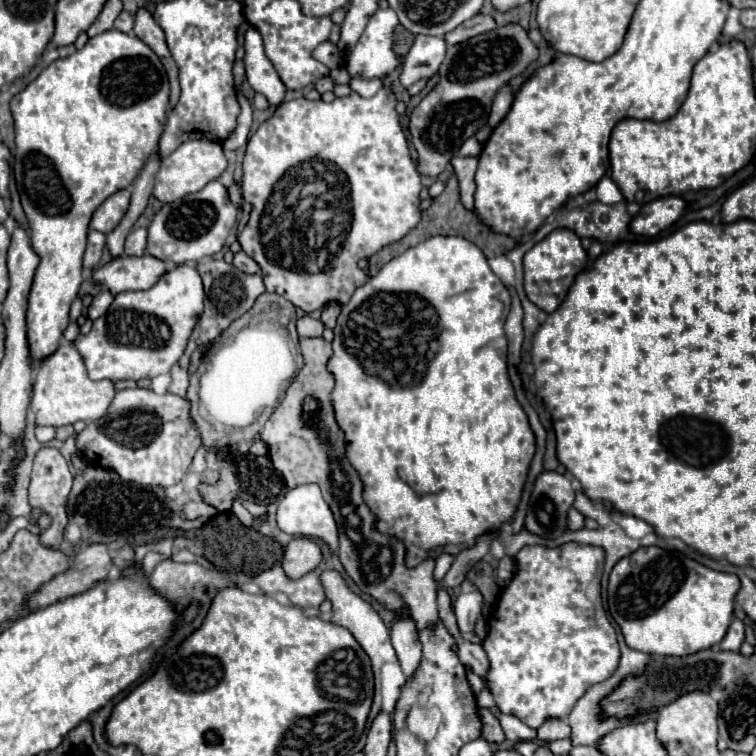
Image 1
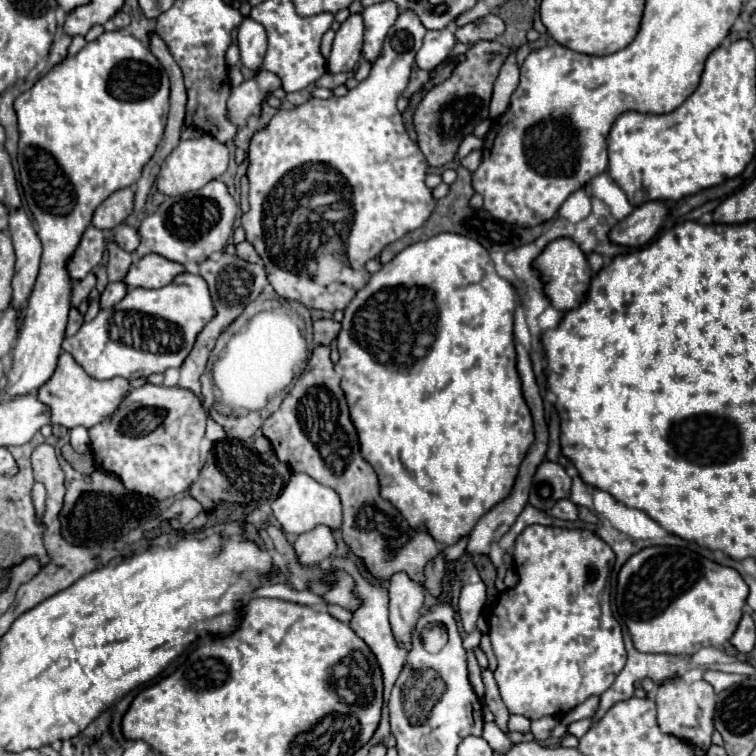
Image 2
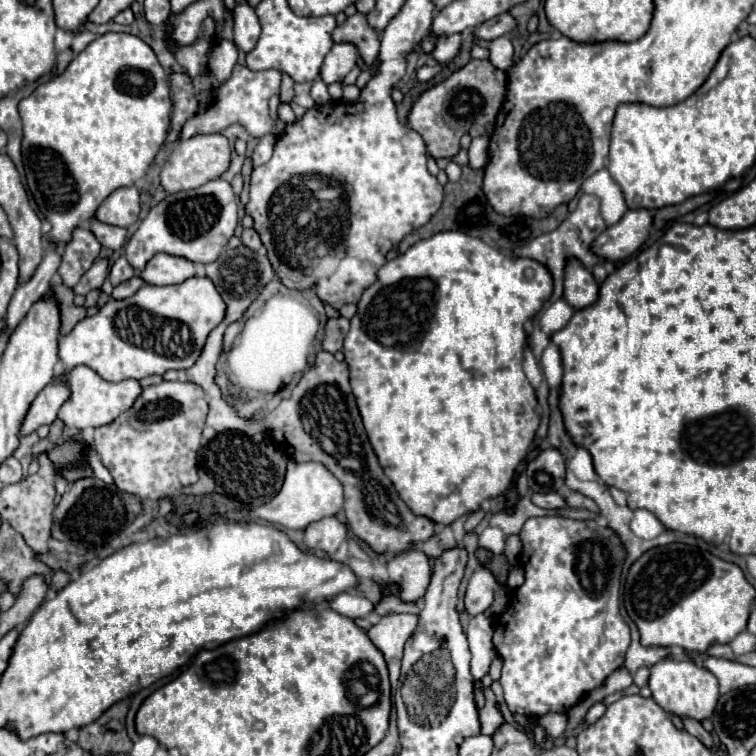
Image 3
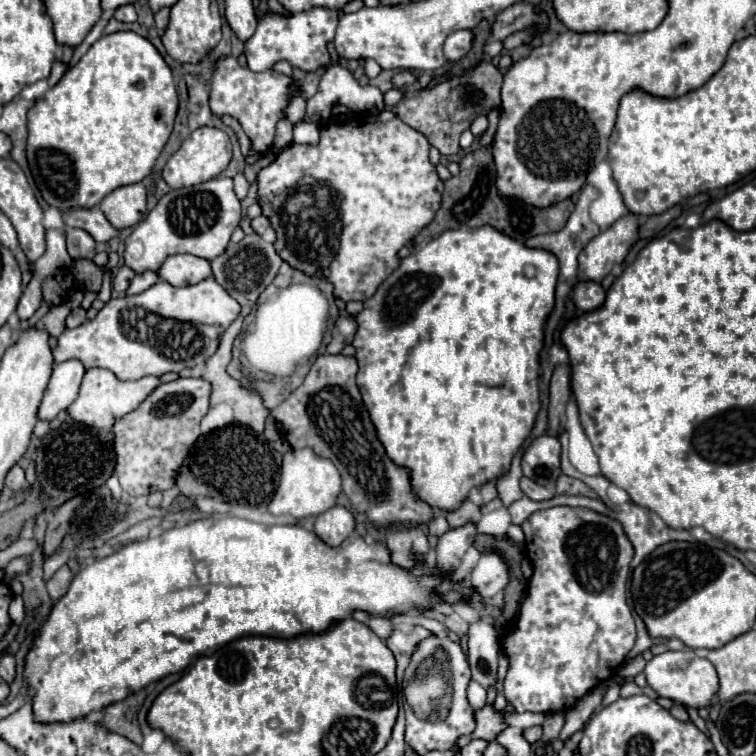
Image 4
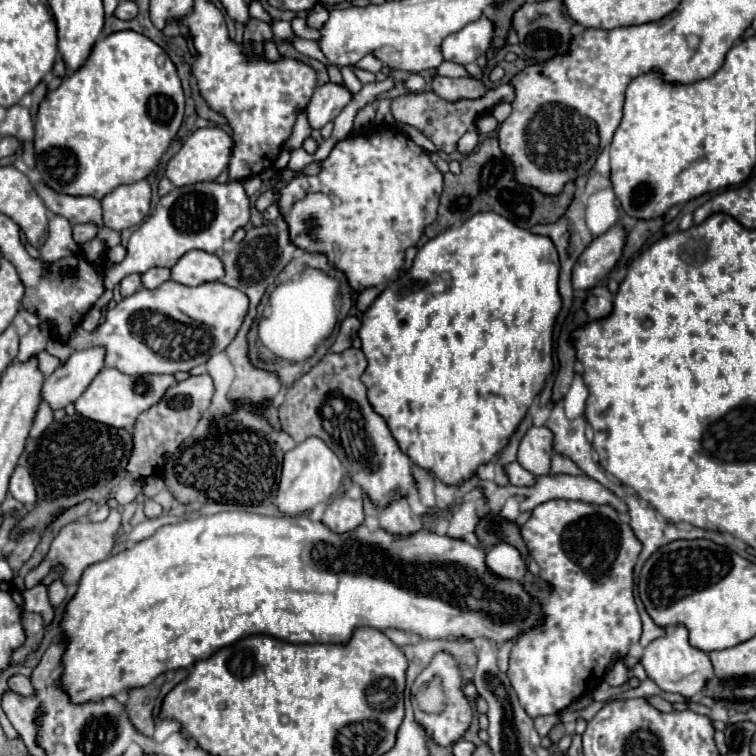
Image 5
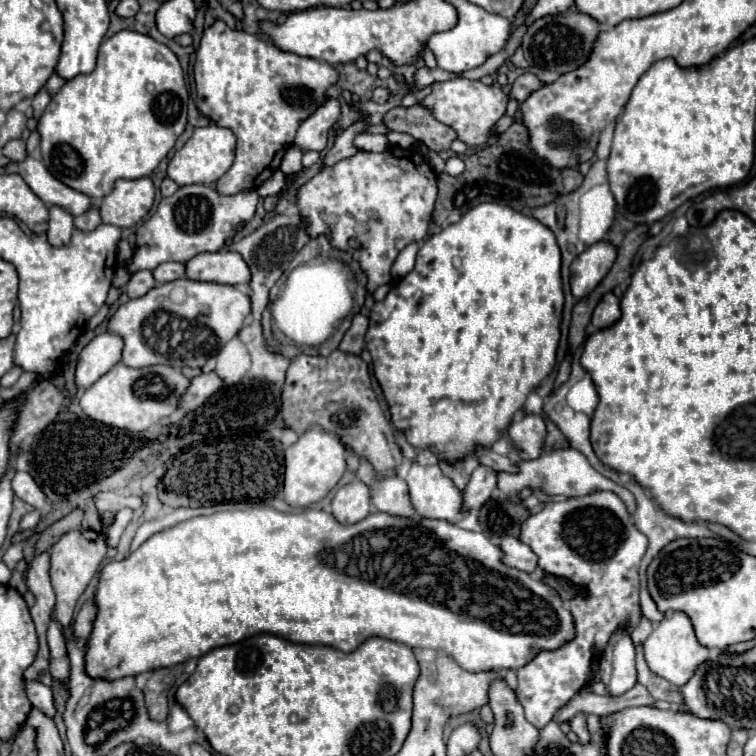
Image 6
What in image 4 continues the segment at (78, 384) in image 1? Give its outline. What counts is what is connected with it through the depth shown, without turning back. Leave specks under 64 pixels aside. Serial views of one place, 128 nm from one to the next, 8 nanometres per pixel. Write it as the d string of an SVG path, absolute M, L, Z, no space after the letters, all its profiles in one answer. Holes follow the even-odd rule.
M90 368L84 374L78 398L68 406L68 416L80 424L88 424L92 428L110 430L116 420L126 416L128 412L136 410L138 404L158 386L156 376L144 376L140 380L118 380L110 370L104 368Z

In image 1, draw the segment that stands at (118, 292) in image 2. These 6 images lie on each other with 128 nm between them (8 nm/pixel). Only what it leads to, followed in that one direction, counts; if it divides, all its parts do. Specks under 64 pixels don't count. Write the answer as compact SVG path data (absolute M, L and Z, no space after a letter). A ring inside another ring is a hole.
M102 290L98 296L94 296L94 300L92 300L90 308L88 308L88 318L90 320L100 318L108 310L108 306L112 304L112 300L114 300L114 296L108 290Z

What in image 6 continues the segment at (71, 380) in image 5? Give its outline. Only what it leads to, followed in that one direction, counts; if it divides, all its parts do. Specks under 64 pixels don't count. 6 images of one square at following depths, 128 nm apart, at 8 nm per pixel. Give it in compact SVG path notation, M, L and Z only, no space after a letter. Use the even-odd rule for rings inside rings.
M98 334L90 340L90 344L80 352L76 364L76 386L88 388L100 376L104 376L114 364L120 362L122 340L116 334Z

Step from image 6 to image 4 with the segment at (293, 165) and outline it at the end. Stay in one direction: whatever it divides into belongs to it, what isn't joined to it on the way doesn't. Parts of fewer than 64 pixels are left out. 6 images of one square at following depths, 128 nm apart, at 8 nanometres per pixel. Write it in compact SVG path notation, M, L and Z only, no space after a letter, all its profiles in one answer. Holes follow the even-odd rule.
M292 88L292 96L288 100L288 106L284 108L284 116L294 124L304 118L304 112L306 112L306 100L300 94L294 94L294 88Z

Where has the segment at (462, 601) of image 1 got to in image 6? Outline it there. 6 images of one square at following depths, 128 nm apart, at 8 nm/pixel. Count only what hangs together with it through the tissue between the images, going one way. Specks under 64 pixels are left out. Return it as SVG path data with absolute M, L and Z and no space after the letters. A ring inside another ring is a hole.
M514 536L502 538L500 550L504 552L504 556L502 556L504 564L508 564L510 568L516 568L516 570L522 570L522 572L528 572L528 574L534 572L538 558L536 558L536 554L534 554L524 542L520 542L518 538L514 538Z

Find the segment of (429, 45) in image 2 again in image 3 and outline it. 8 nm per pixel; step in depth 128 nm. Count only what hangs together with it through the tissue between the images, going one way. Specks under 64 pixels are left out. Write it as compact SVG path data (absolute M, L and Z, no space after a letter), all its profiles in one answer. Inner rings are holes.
M452 34L452 36L438 36L436 44L430 52L430 56L438 62L450 62L460 50L460 34Z

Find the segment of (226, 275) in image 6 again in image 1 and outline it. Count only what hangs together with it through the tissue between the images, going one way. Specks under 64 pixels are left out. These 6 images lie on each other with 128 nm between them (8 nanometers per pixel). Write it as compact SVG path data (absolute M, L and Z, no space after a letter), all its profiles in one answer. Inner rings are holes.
M144 254L140 258L136 256L118 256L118 258L112 258L108 264L96 268L92 272L92 280L94 284L102 286L102 288L108 288L112 292L112 296L124 292L124 290L148 290L152 288L158 278L166 272L166 262L150 256L150 254Z

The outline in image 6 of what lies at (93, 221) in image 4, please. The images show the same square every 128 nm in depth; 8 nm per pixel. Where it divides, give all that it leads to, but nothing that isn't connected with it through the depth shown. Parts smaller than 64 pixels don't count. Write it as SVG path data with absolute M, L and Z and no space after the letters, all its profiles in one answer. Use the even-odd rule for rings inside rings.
M26 158L24 162L10 162L6 166L6 172L20 174L24 182L32 188L32 192L36 192L36 196L40 196L40 200L44 200L44 204L48 206L60 206L72 216L80 216L88 212L88 208L92 208L90 196L76 192L56 180L40 160Z

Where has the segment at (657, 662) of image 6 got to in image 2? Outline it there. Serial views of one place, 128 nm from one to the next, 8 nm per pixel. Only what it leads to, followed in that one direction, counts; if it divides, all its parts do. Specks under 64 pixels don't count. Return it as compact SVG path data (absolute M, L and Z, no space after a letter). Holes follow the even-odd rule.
M670 680L656 688L656 706L658 706L658 726L664 734L676 736L684 742L692 742L704 754L712 744L714 732L714 708L716 708L716 694L712 686L704 680L698 682L684 682L684 680Z

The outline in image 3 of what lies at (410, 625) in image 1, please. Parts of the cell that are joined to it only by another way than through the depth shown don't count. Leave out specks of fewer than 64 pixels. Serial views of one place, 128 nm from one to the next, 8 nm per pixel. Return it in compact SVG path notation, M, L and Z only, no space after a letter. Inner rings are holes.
M412 548L388 560L388 576L398 588L400 602L420 602L430 584L430 560L420 548Z

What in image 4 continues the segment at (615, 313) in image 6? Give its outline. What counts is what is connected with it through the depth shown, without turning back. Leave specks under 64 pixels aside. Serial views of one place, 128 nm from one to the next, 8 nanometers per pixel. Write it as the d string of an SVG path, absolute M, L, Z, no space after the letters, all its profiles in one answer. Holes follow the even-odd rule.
M588 280L588 284L578 282L574 288L574 296L572 296L576 308L582 312L590 312L590 310L602 306L604 298L606 298L604 288L594 280Z

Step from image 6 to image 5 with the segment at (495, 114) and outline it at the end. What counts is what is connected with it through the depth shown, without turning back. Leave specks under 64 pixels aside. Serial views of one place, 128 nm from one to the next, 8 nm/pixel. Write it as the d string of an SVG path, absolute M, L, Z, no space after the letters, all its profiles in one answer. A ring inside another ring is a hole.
M436 76L432 80L432 90L444 100L460 100L460 98L478 98L486 92L482 82L474 78L446 78Z

